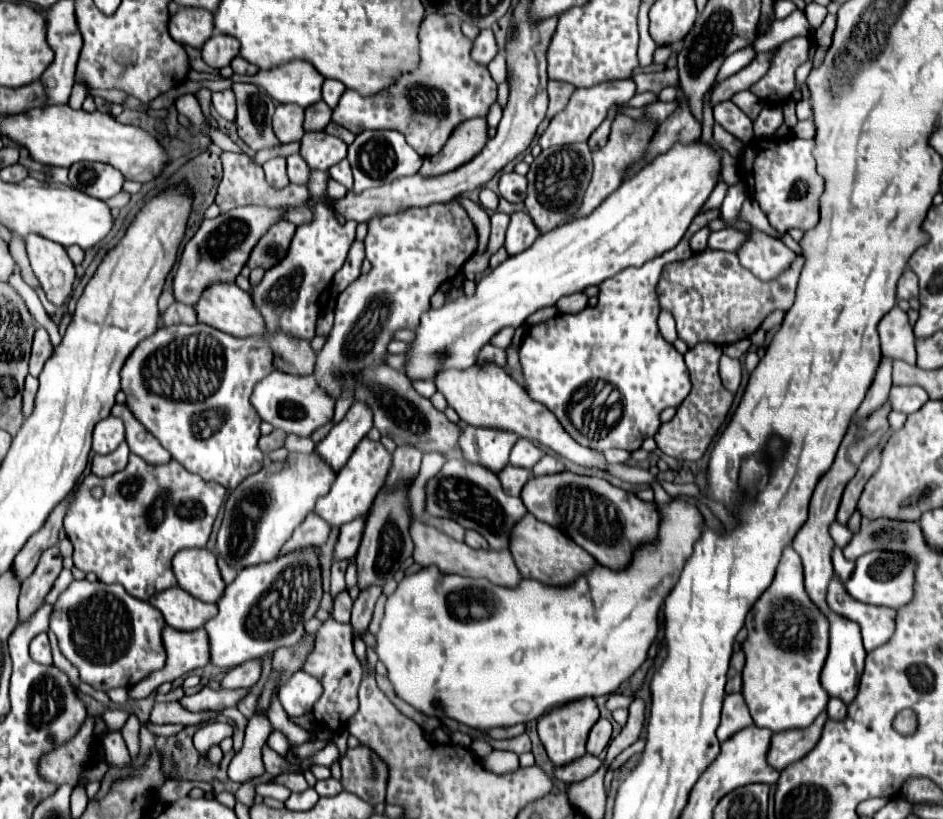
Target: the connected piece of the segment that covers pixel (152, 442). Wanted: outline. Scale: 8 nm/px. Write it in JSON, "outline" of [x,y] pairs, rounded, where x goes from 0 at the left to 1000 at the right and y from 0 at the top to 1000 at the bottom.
{"outline":[[[123,493],[119,498],[119,508],[127,510],[131,515],[134,540],[138,545],[139,553],[151,557],[153,562],[157,562],[157,567],[180,562],[180,554],[170,545],[170,540],[163,532],[159,532],[159,527],[155,527],[151,520],[144,518],[144,513],[134,493]]]}

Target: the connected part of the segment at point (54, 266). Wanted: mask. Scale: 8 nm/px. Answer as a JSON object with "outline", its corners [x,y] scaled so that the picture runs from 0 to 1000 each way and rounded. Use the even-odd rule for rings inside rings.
{"outline":[[[30,286],[28,308],[38,339],[49,354],[51,366],[59,374],[68,371],[81,337],[78,322],[72,315],[70,305],[51,291],[45,291],[40,286]]]}

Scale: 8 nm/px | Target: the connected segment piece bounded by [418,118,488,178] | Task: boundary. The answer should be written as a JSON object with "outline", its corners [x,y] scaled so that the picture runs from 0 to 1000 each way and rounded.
{"outline":[[[513,144],[507,147],[494,147],[490,149],[473,173],[473,181],[464,190],[450,193],[450,200],[445,205],[445,215],[456,217],[456,215],[467,215],[473,210],[479,210],[488,205],[490,200],[498,198],[515,176],[517,154]]]}

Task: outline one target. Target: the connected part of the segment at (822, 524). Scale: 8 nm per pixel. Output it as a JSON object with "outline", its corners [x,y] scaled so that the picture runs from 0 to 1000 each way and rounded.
{"outline":[[[940,493],[937,498],[933,498],[931,503],[927,503],[927,508],[923,508],[923,513],[918,513],[918,518],[914,518],[914,523],[906,523],[906,527],[899,525],[899,530],[895,532],[895,537],[891,542],[891,549],[887,554],[887,562],[884,562],[882,571],[870,584],[870,589],[867,589],[867,593],[863,598],[863,606],[859,611],[859,630],[853,637],[853,642],[846,647],[846,652],[842,654],[842,662],[840,662],[840,669],[850,681],[850,691],[853,691],[853,718],[855,718],[859,733],[867,740],[867,745],[874,752],[880,750],[880,742],[876,737],[876,723],[878,723],[878,713],[884,706],[882,684],[880,684],[884,662],[882,662],[882,657],[878,652],[878,642],[887,635],[887,623],[889,623],[889,615],[891,615],[895,593],[906,584],[906,579],[908,579],[908,574],[910,574],[912,564],[914,564],[914,557],[918,557],[918,552],[927,542],[931,542],[931,537],[942,527],[942,513],[940,513],[942,503],[944,503],[944,493]]]}

